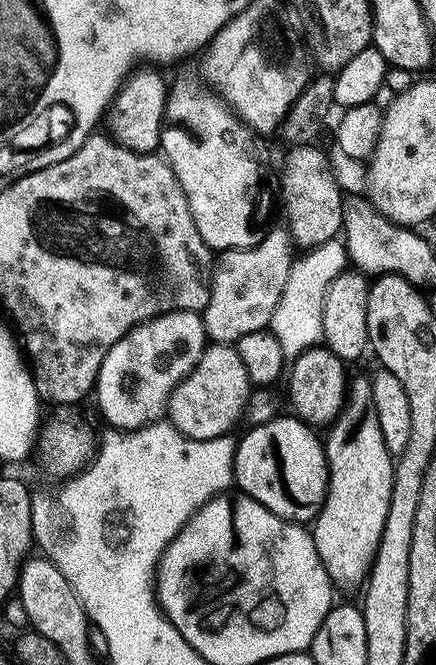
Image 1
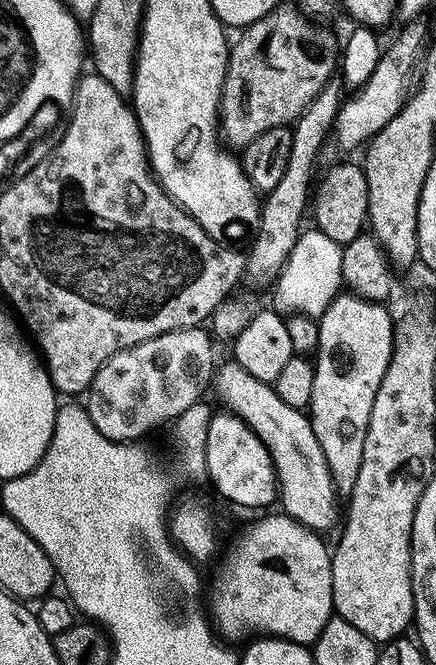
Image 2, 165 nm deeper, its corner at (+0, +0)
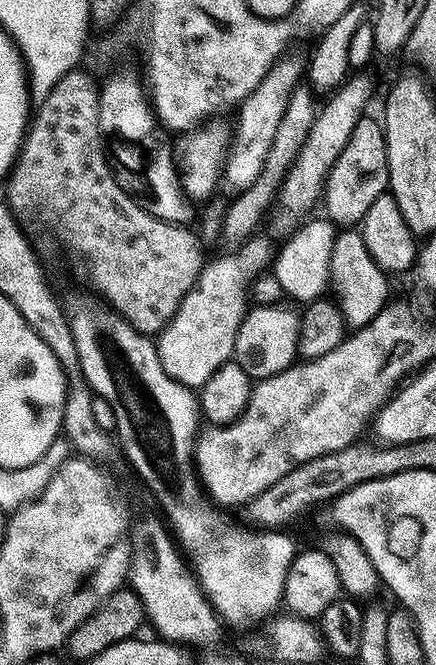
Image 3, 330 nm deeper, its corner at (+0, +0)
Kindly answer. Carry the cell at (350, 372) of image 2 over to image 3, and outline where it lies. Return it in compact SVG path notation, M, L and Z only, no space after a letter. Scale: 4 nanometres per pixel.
M348 226L337 231L334 250L330 254L330 292L349 329L366 326L389 303L388 280L389 273L374 262L359 230Z

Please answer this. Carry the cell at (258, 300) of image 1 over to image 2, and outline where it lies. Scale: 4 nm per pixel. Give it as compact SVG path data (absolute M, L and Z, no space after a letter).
M333 78L293 125L293 140L286 170L280 182L263 199L258 221L260 233L252 244L252 253L249 251L246 256L246 276L249 281L252 279L254 283L268 287L273 285L288 261L289 252L302 231L302 216L307 204L308 207L310 204L312 174L318 152L335 125L336 115L342 103L341 90L344 90L341 81Z

